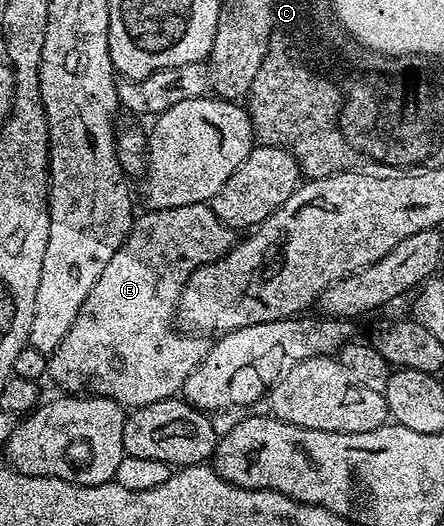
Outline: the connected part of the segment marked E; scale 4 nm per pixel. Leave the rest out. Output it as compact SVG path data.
M204 202L188 204L180 208L168 208L167 210L147 209L145 213L142 215L139 213L135 217L134 225L130 227L128 236L120 244L112 256L112 260L108 260L108 265L105 266L104 272L100 272L100 280L96 280L96 284L92 284L92 292L88 292L84 304L80 304L80 312L76 312L76 320L72 320L72 328L68 328L68 336L64 336L64 340L60 340L58 347L48 356L48 378L51 378L62 389L59 391L65 392L67 395L107 398L113 402L120 403L124 408L137 408L148 404L156 404L165 398L181 395L182 386L188 380L188 376L192 376L192 372L196 372L196 368L204 360L204 356L208 356L212 345L211 339L206 339L209 337L203 336L198 332L183 332L176 325L178 301L186 282L192 276L192 272L196 272L198 266L226 257L231 246L235 245L235 231L224 225L216 214L212 212L209 204Z

